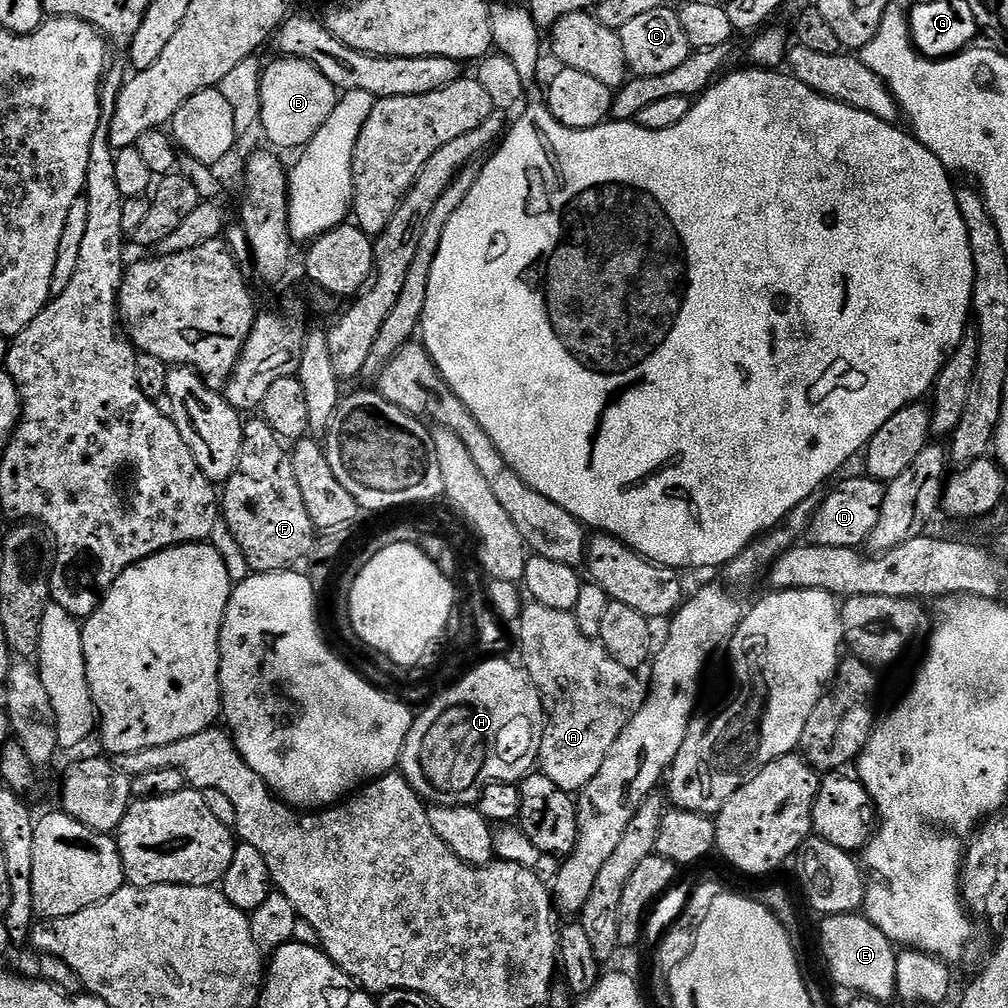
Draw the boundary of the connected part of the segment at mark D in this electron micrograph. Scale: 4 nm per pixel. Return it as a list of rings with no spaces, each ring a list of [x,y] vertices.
[[[867,474],[859,475],[842,481],[824,501],[817,503],[816,513],[808,524],[807,543],[855,549],[867,545],[874,526],[878,526],[878,514],[882,514],[885,485]]]

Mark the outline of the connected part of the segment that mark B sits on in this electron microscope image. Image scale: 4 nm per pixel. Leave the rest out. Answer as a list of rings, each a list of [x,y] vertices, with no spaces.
[[[293,56],[276,58],[272,65],[264,68],[262,74],[259,127],[264,128],[273,149],[303,149],[333,113],[337,99],[338,89],[309,60],[299,60]]]

